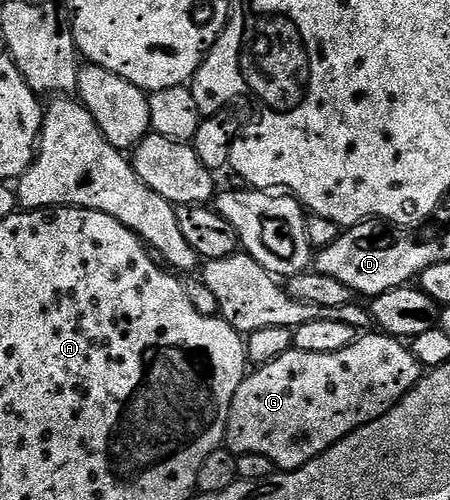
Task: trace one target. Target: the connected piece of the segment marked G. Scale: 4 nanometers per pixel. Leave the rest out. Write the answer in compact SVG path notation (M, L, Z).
M385 334L359 335L352 346L336 354L304 354L297 350L285 352L272 362L255 367L243 380L228 414L225 447L235 456L264 454L275 469L302 468L336 442L350 436L368 422L380 418L390 408L396 407L414 389L424 375L413 351L401 339Z

